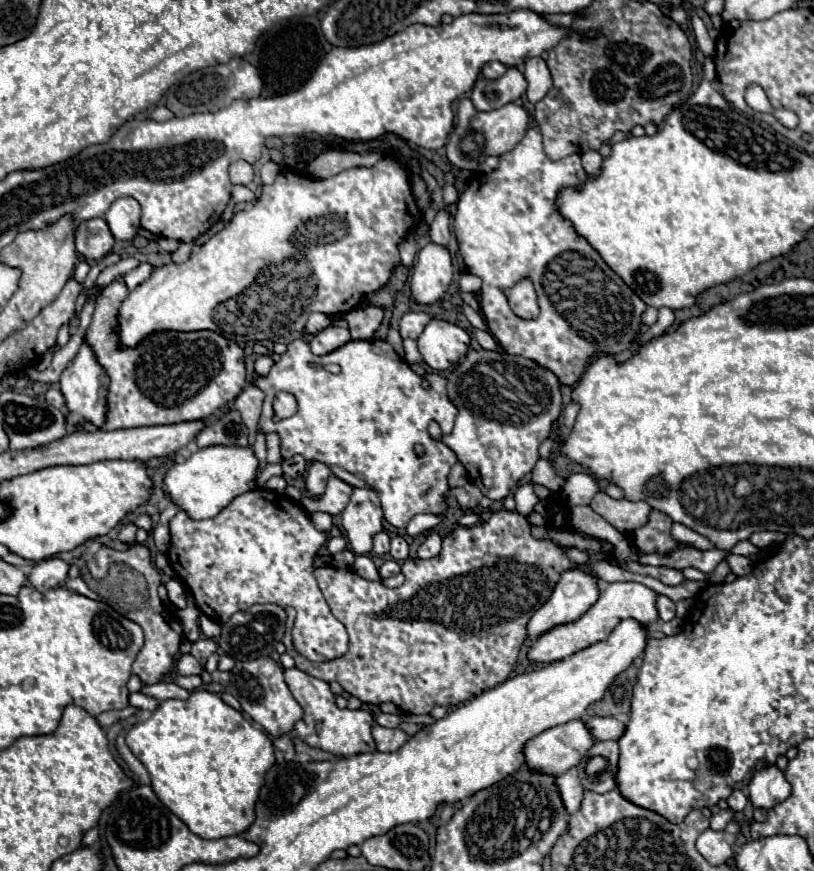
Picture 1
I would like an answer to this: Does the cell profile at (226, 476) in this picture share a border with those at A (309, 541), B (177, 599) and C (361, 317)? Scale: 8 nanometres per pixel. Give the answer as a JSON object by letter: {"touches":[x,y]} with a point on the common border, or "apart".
{"A":{"touches":[220,511]},"B":"apart","C":"apart"}

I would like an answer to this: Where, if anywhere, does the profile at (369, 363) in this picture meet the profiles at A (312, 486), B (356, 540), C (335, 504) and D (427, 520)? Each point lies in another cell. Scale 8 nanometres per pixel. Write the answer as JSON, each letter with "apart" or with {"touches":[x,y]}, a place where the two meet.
{"A":{"touches":[322,463]},"B":{"touches":[377,495]},"C":{"touches":[342,480]},"D":{"touches":[423,513]}}

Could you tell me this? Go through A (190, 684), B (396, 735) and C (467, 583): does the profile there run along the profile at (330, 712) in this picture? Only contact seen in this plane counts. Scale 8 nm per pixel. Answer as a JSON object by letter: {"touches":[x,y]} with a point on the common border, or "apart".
{"A":"apart","B":{"touches":[373,737]},"C":{"touches":[311,674]}}

